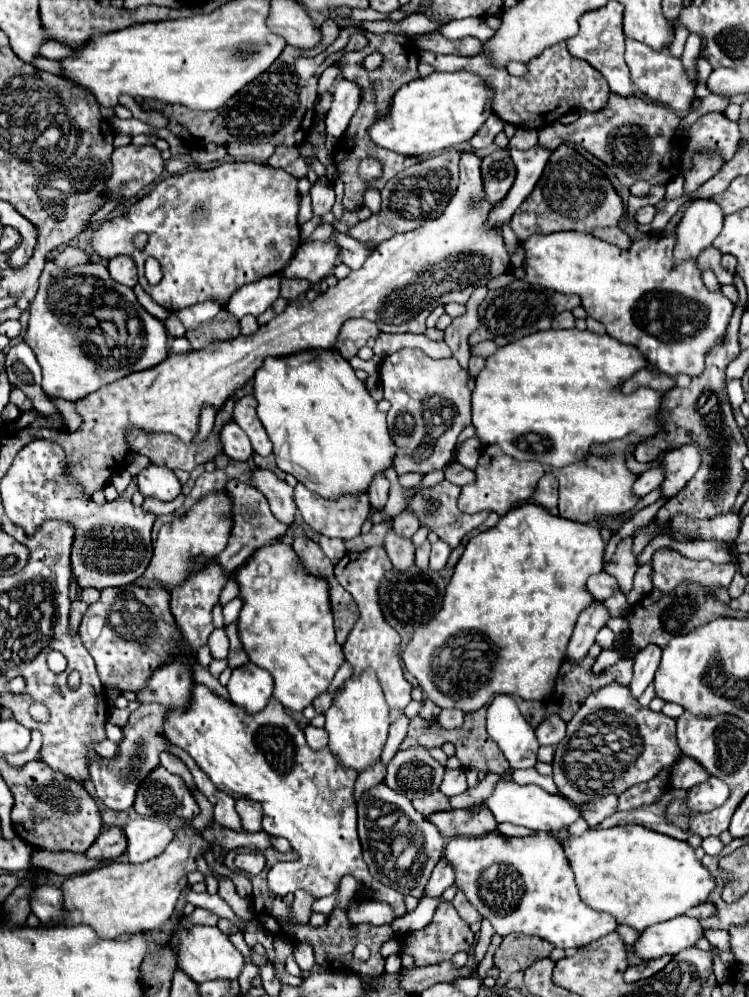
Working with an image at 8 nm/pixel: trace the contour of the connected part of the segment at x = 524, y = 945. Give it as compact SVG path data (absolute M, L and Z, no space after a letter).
M508 934L502 938L500 948L494 952L494 968L500 970L498 980L508 980L510 974L526 970L532 962L546 958L552 952L552 944L540 938L524 934Z

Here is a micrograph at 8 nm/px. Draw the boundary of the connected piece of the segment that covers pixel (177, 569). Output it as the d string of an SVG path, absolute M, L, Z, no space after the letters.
M226 490L202 496L184 516L180 516L180 520L166 522L160 528L150 566L146 568L144 576L136 580L136 584L148 586L152 580L156 580L166 588L172 588L172 584L176 584L176 580L184 576L184 560L188 560L188 556L198 556L200 552L204 552L204 556L218 556L226 548L232 524L232 496Z

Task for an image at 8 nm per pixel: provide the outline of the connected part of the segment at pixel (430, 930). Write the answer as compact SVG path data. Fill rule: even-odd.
M442 900L436 908L434 920L426 928L402 934L398 940L400 940L400 954L414 956L416 966L428 966L428 964L440 964L444 960L450 960L456 952L462 952L462 950L468 952L474 944L474 934L470 932L468 924L456 914L452 902Z

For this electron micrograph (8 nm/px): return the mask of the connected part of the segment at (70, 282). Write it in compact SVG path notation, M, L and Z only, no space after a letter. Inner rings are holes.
M46 260L46 266L40 274L36 298L30 302L30 318L24 332L24 342L30 344L42 366L44 392L48 396L58 396L70 402L96 392L102 386L120 380L136 370L152 368L168 356L168 338L164 324L138 304L132 288L114 282L102 264L62 268L54 260ZM78 276L94 276L98 278L98 284L102 282L120 296L120 302L108 314L110 320L96 320L94 314L86 314L82 310L82 304L68 302L66 290L76 288L74 284Z

